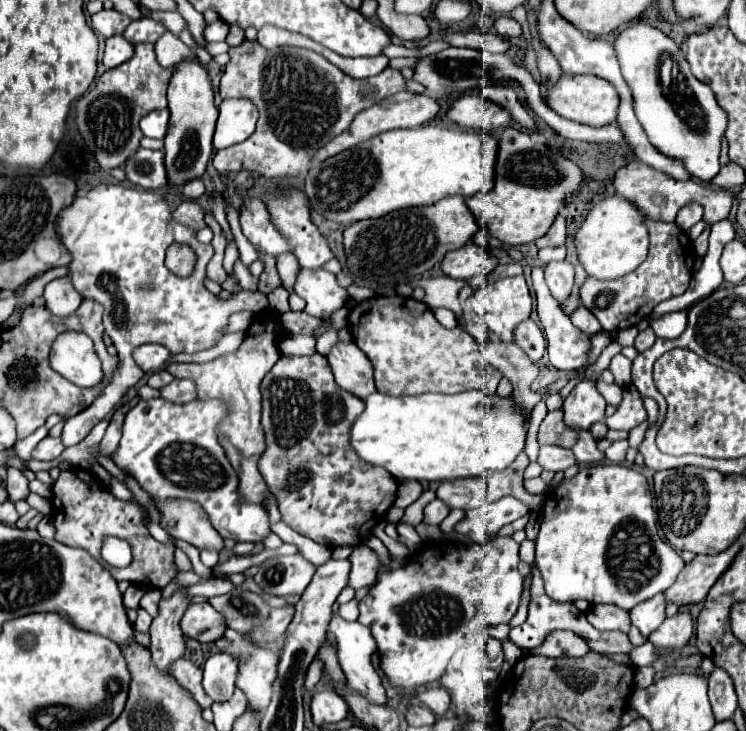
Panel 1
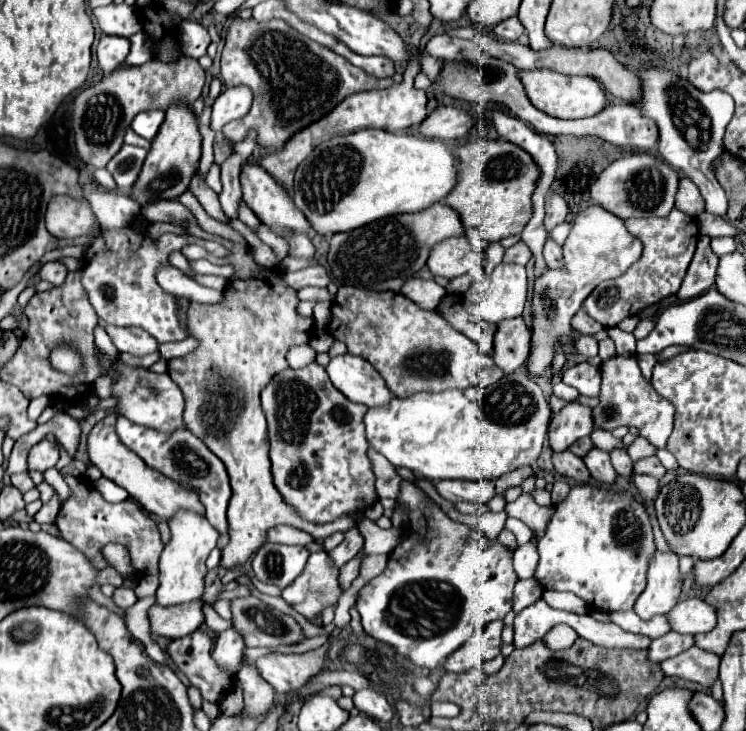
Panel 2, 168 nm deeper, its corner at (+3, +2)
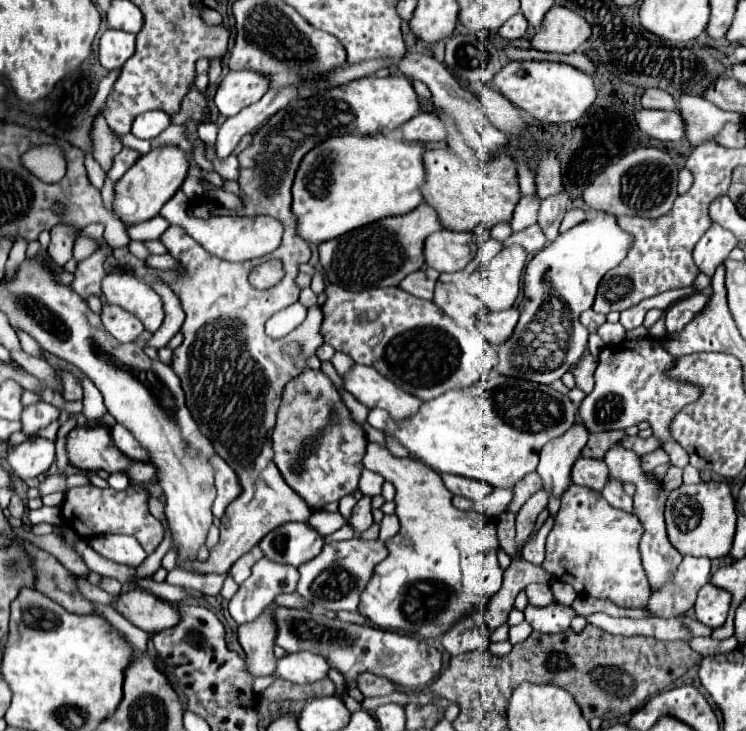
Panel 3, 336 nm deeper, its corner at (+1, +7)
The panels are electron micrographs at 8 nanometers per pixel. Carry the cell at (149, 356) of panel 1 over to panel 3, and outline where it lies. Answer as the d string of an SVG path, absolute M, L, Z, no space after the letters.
M114 305L102 307L102 323L120 343L132 343L144 333L144 325L138 317Z

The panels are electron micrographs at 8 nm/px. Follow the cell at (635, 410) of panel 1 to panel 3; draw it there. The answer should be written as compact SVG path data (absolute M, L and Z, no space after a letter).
M656 337L640 341L624 339L616 347L604 347L594 373L594 391L586 395L586 399L580 405L580 419L584 421L588 431L596 433L610 429L626 429L630 425L638 425L640 421L648 421L650 429L654 431L654 437L670 455L670 463L676 467L686 467L688 453L680 447L680 443L676 443L676 439L672 439L668 427L672 425L672 419L684 405L698 399L700 389L688 383L668 379L664 375L664 369L668 369L672 361L674 357L664 351L660 339Z

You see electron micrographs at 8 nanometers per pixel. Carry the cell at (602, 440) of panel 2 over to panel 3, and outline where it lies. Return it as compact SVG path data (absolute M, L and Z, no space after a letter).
M626 435L618 445L636 451L636 455L644 455L644 453L650 453L650 451L658 449L658 447L660 447L660 441L654 439L654 437L642 439L642 437L630 437L630 435Z

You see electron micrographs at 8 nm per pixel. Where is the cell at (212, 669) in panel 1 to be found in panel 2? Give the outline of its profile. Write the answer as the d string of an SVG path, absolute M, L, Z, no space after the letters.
M230 626L216 640L214 660L218 660L218 664L222 664L222 668L228 668L230 672L238 672L244 648L246 648L244 636L234 626Z

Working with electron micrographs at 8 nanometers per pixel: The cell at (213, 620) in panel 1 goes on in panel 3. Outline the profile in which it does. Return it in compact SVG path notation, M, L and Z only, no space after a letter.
M130 589L118 595L114 609L146 633L164 631L180 621L180 611L176 605L160 601L158 597L142 589Z

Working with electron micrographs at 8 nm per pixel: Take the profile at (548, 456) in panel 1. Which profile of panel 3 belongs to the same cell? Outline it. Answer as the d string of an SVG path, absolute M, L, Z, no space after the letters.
M578 457L572 465L572 483L590 487L594 491L602 491L608 481L608 467L600 459L584 459Z

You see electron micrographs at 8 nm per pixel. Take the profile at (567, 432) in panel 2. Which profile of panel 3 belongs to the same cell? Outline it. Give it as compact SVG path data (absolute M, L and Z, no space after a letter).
M578 421L576 427L570 427L564 435L560 435L560 437L548 441L548 443L542 447L542 451L540 451L540 463L538 463L536 471L538 471L538 475L542 477L542 485L544 485L544 489L546 489L548 493L560 497L560 495L568 489L568 485L570 485L570 469L572 469L574 461L578 459L582 447L586 445L586 441L588 441L588 431L584 431L584 423Z

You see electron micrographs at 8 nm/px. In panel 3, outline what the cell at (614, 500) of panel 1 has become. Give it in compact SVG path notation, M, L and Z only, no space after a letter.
M570 485L568 491L562 495L562 505L556 515L554 529L546 539L546 559L542 569L546 569L554 579L570 583L580 595L608 599L618 607L644 607L650 599L650 587L646 573L642 569L638 543L644 535L644 527L634 513L620 511L604 501L596 491L580 485Z

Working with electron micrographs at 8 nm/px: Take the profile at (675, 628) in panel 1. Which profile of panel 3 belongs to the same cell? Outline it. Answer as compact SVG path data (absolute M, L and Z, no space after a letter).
M706 583L698 591L698 597L694 603L694 613L700 623L714 629L714 627L724 625L726 615L728 615L728 607L730 607L730 593Z

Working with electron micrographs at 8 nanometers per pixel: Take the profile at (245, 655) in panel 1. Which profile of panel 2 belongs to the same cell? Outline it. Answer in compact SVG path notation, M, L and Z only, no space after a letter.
M316 648L306 654L270 654L254 660L262 678L268 680L276 692L288 692L304 686L326 666L326 650Z

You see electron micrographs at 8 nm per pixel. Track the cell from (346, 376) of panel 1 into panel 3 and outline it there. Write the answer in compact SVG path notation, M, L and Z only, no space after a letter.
M354 363L348 375L342 375L344 389L352 393L366 407L386 409L392 419L404 419L418 411L420 399L408 395L400 387L396 387L390 379L382 377L376 369L368 365Z

